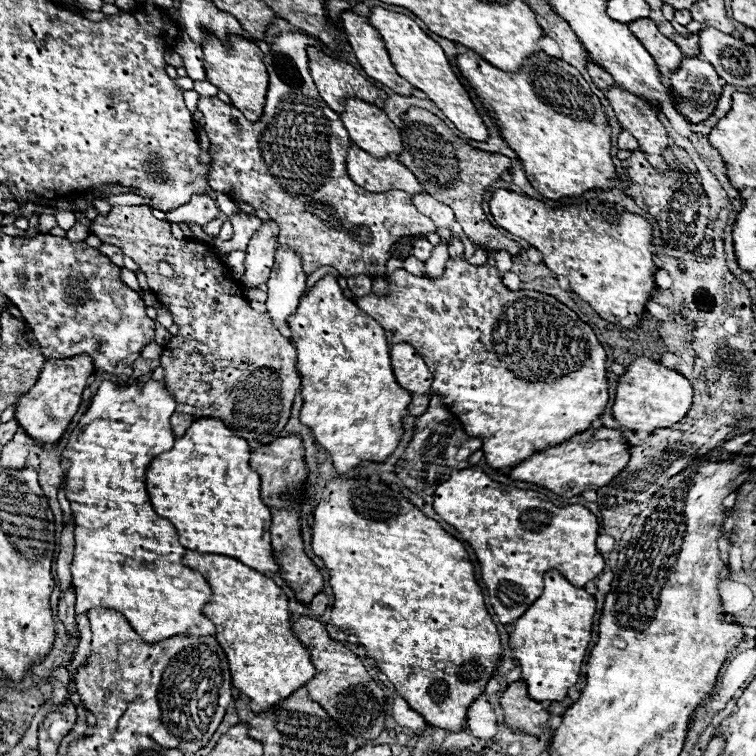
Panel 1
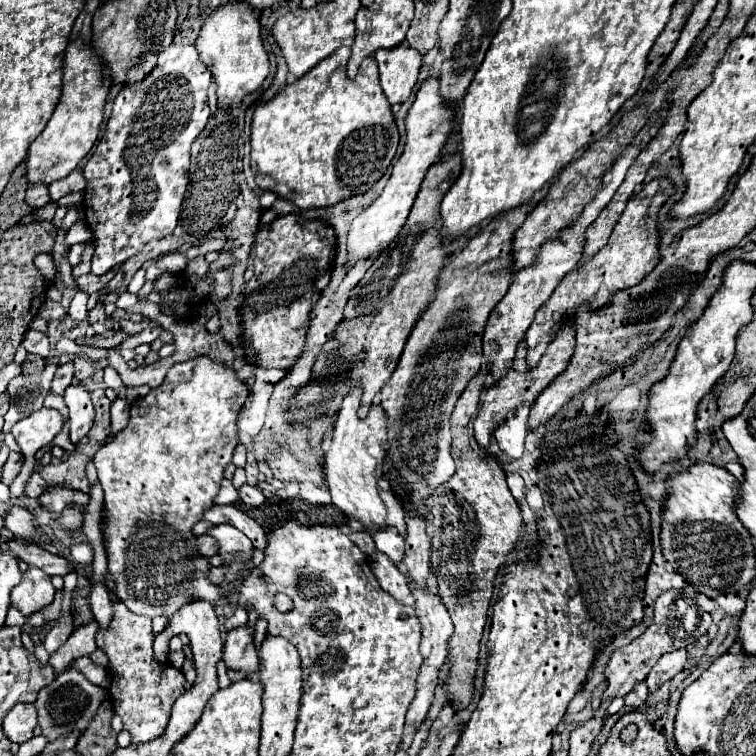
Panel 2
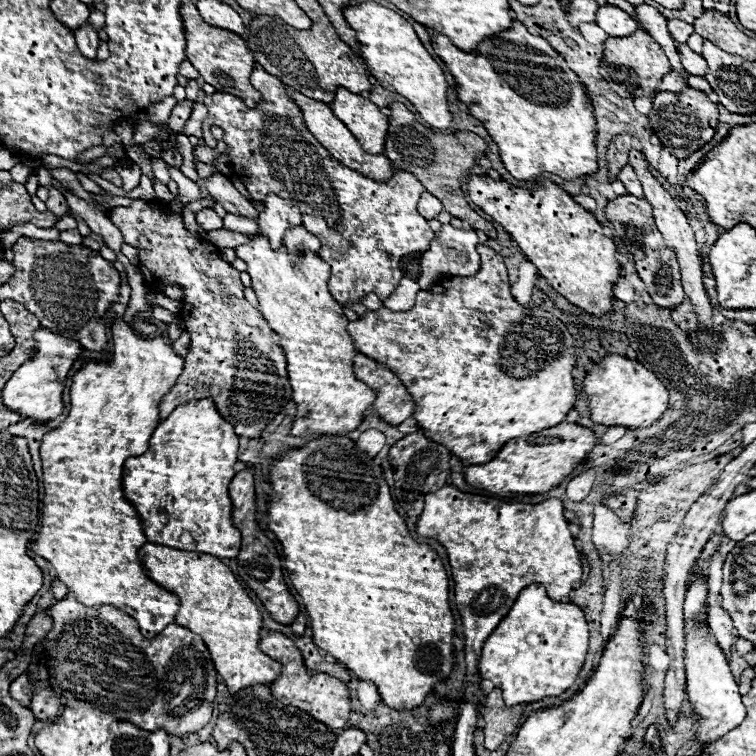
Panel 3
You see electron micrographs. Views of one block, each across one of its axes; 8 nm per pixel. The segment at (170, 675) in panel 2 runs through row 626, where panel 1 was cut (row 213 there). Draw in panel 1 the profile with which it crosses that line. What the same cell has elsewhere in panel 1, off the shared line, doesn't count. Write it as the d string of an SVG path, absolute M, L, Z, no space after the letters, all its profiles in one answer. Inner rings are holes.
M114 206L108 214L100 214L92 222L90 230L102 242L112 242L122 248L122 252L140 266L140 270L148 276L148 286L152 288L156 298L172 312L174 324L178 326L178 334L170 338L160 356L162 368L166 370L164 382L176 398L176 410L170 418L176 438L184 436L192 420L210 416L222 418L228 428L236 430L250 444L252 450L270 444L286 426L290 418L292 398L300 388L300 376L296 372L296 348L274 328L266 314L258 314L250 308L240 280L230 274L216 250L210 244L198 240L174 238L170 232L170 222L154 218L148 206ZM158 262L168 262L174 268L176 276L162 276L158 272Z

